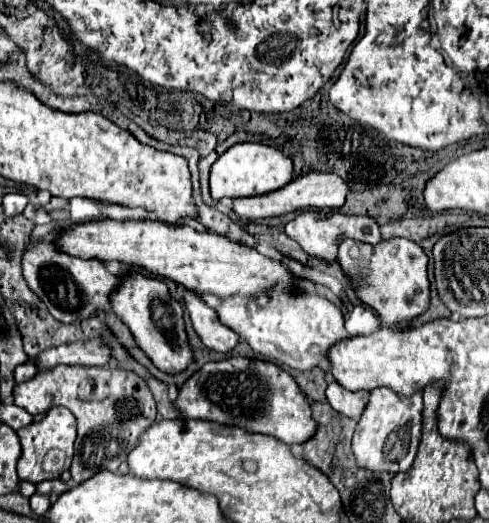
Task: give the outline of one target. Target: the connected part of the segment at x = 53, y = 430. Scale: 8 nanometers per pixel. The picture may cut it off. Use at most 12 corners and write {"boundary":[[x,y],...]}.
{"boundary":[[52,407],[42,421],[18,431],[18,477],[30,483],[60,477],[44,471],[56,449],[72,459],[76,417]]}

